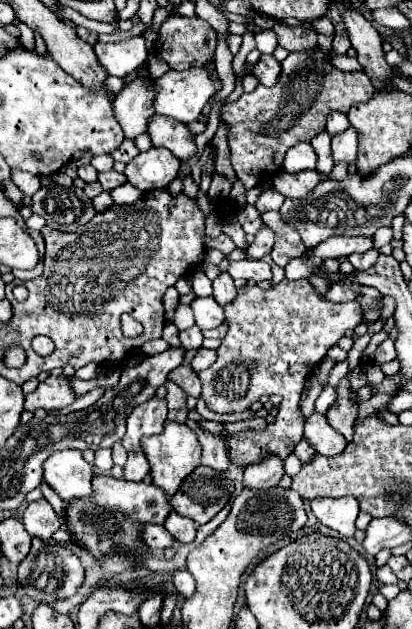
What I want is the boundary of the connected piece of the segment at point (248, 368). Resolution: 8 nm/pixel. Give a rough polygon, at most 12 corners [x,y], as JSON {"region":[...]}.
{"region":[[308,279],[240,287],[200,371],[216,413],[278,393],[274,425],[236,433],[230,461],[286,457],[302,439],[306,379],[358,301]]}

